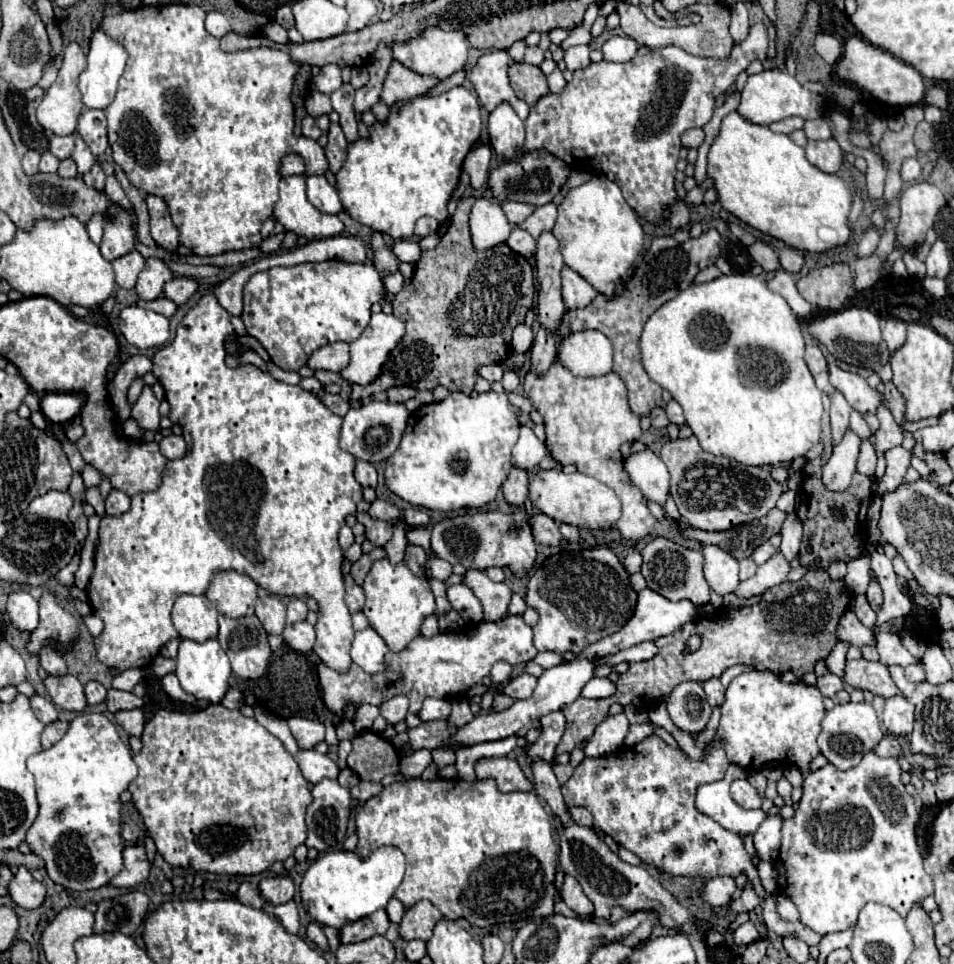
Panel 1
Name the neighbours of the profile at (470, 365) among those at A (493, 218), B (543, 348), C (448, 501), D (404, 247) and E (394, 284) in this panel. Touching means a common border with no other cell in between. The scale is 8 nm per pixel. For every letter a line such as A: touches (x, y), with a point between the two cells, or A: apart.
A: touches (470, 232)
B: apart
C: touches (462, 392)
D: touches (419, 258)
E: touches (400, 289)

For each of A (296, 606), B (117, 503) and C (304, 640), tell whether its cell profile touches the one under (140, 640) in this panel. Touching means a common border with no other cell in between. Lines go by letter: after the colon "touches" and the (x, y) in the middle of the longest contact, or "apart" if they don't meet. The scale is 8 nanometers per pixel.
A: touches (295, 596)
B: touches (122, 513)
C: touches (315, 639)

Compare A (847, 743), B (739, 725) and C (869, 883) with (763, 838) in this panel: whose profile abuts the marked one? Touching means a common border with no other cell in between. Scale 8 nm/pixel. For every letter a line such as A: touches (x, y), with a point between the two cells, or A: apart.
A: apart
B: apart
C: touches (780, 842)

